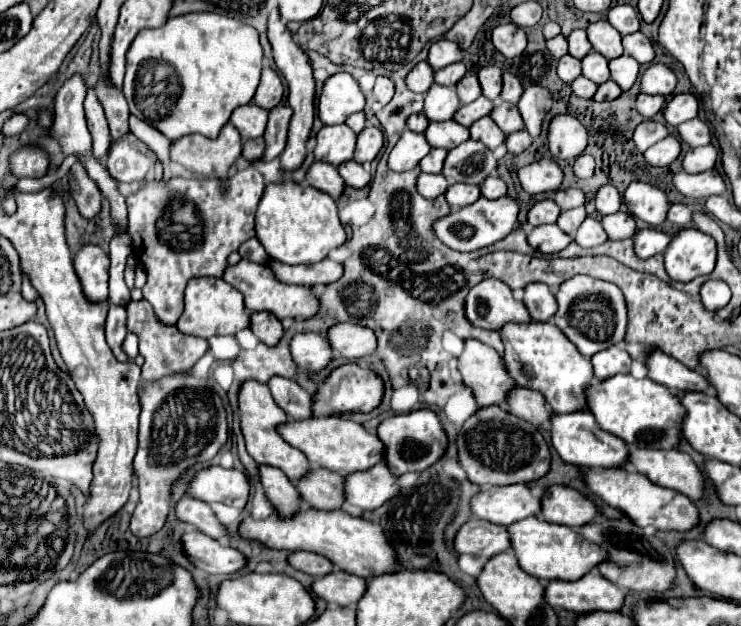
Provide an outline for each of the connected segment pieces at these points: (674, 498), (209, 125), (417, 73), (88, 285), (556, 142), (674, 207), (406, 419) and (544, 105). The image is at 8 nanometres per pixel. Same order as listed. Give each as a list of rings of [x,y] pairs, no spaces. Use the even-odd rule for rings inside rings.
[[[577,468],[591,494],[601,498],[605,504],[621,510],[637,526],[653,526],[657,530],[689,530],[699,522],[697,506],[685,494],[671,488],[661,488],[639,472],[631,472],[625,468]]]
[[[213,12],[169,18],[161,28],[145,28],[127,52],[123,94],[131,114],[151,122],[169,140],[185,134],[217,138],[231,112],[253,100],[261,76],[263,50],[253,26]]]
[[[417,62],[409,74],[405,76],[405,84],[411,92],[427,92],[429,86],[433,84],[433,70],[427,62]]]
[[[85,246],[73,258],[83,294],[89,302],[109,302],[109,258],[97,246]]]
[[[559,114],[549,122],[547,142],[557,160],[575,160],[587,146],[587,132],[575,116]]]
[[[671,204],[669,206],[669,222],[673,222],[675,226],[689,226],[691,224],[691,208],[685,204]]]
[[[415,410],[409,414],[389,416],[379,424],[377,436],[385,444],[385,462],[395,476],[429,468],[447,448],[447,436],[441,428],[437,414],[431,410]]]
[[[529,86],[525,88],[523,96],[517,102],[517,108],[525,120],[527,132],[535,138],[541,132],[541,124],[545,118],[545,112],[551,108],[549,90],[543,86]]]

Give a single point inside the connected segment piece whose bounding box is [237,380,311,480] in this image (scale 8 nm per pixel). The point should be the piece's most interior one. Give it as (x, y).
(259, 414)

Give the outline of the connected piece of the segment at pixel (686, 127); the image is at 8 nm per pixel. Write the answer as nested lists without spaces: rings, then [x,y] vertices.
[[[693,118],[689,122],[683,122],[677,126],[677,132],[681,136],[681,140],[691,146],[691,148],[697,148],[697,146],[707,146],[711,142],[711,134],[709,134],[709,128],[703,120],[699,118]]]

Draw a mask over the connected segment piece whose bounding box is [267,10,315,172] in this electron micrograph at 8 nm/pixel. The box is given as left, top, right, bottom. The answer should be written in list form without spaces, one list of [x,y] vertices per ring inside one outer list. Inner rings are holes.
[[[273,10],[271,16],[269,16],[269,32],[267,34],[269,34],[269,42],[273,46],[275,64],[277,64],[279,72],[283,74],[283,78],[287,80],[289,106],[293,108],[293,116],[291,116],[291,124],[289,124],[289,140],[287,140],[287,146],[285,146],[285,150],[281,154],[281,168],[285,172],[291,172],[291,170],[299,168],[303,158],[305,158],[305,142],[309,138],[309,132],[311,132],[311,126],[313,126],[313,118],[315,118],[315,104],[313,104],[315,82],[313,82],[311,64],[309,64],[307,54],[291,40],[291,34],[285,28],[285,24],[279,20],[279,12],[277,10]]]

